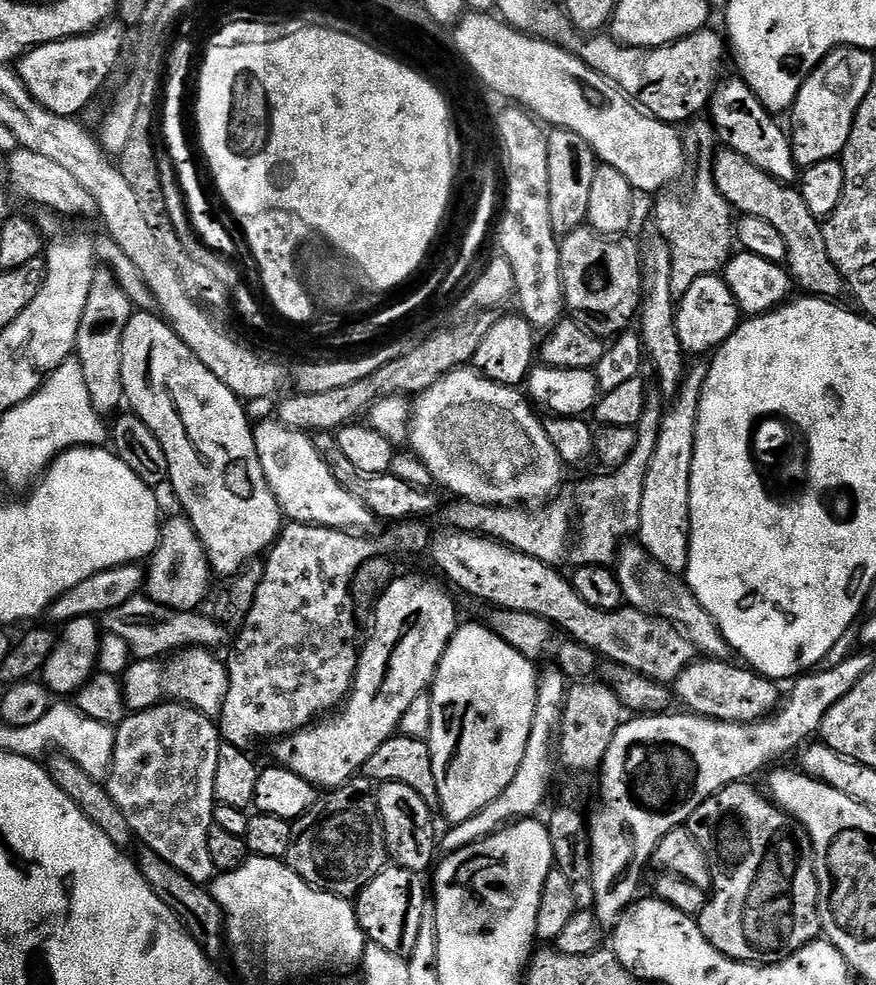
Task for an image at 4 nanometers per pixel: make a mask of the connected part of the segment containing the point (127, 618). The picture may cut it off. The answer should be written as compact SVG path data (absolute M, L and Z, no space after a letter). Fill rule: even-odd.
M144 602L141 608L135 608L128 606L123 610L109 612L106 617L106 623L108 623L106 628L107 631L118 634L118 638L122 638L128 643L128 649L131 650L133 657L142 660L154 660L171 653L173 650L180 650L185 646L195 645L197 642L203 645L205 649L212 650L216 648L214 646L219 642L220 635L222 635L222 629L215 619L209 618L207 615L205 615L206 617L198 616L200 614L195 611L169 611L167 613L168 620L156 621L158 608L155 604ZM146 630L150 630L152 636L144 636Z

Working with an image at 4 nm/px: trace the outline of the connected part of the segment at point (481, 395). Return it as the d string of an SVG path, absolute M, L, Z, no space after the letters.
M472 366L456 368L415 397L410 408L408 440L425 470L442 487L449 488L453 497L499 508L523 506L536 510L555 497L552 495L564 480L566 465L558 450L554 450L554 442L550 442L542 420L532 411L529 397L519 387L487 380Z

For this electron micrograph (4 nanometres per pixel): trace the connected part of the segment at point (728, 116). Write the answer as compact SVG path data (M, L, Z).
M721 79L712 92L712 101L708 103L706 112L723 147L742 154L742 158L754 162L758 170L762 170L779 184L792 186L797 183L798 165L789 133L785 129L783 132L776 125L777 117L762 106L762 102L745 80Z

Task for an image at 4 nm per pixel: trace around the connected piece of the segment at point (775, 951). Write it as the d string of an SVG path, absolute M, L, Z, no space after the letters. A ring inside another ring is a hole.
M748 782L726 786L717 796L711 796L706 803L698 806L694 814L690 814L687 827L698 830L700 843L714 857L715 879L724 883L711 893L710 906L705 907L698 918L702 934L723 956L763 966L780 964L821 935L820 891L812 840L808 833L787 812L777 808L761 789L760 793L752 786Z

